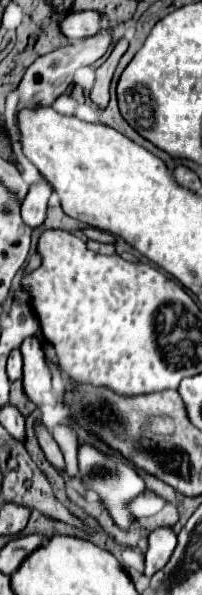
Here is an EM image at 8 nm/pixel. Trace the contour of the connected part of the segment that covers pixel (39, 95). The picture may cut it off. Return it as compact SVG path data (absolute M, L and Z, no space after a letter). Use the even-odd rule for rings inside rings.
M100 28L94 36L86 38L84 43L74 42L68 44L64 48L58 48L58 50L52 50L44 56L40 56L24 74L20 86L18 86L18 92L20 92L20 104L16 108L22 110L22 108L34 108L34 106L52 106L52 102L62 94L66 92L66 88L72 84L72 78L74 78L74 72L82 66L90 66L92 62L96 62L98 58L102 58L106 54L106 50L114 44L114 38L112 38L112 28Z

